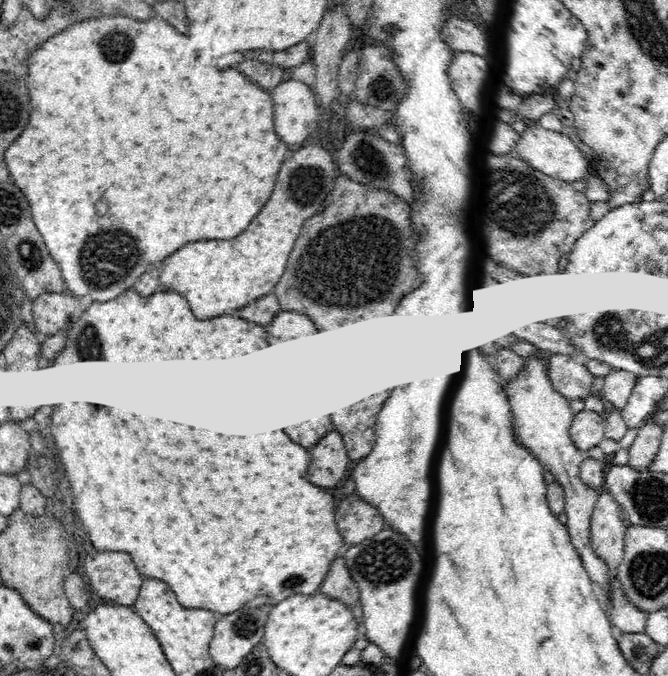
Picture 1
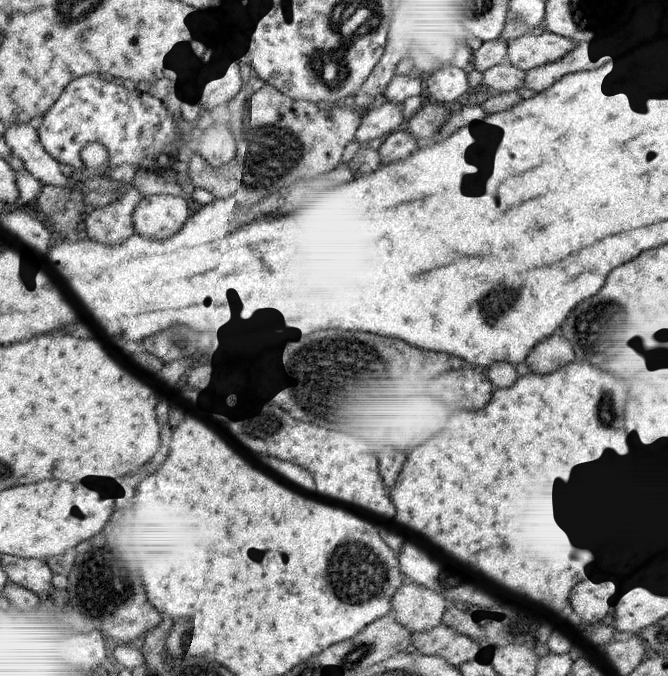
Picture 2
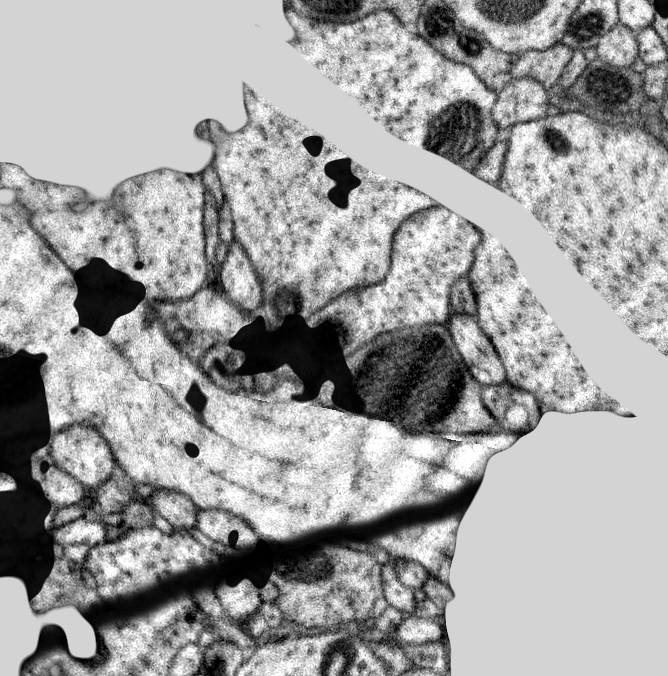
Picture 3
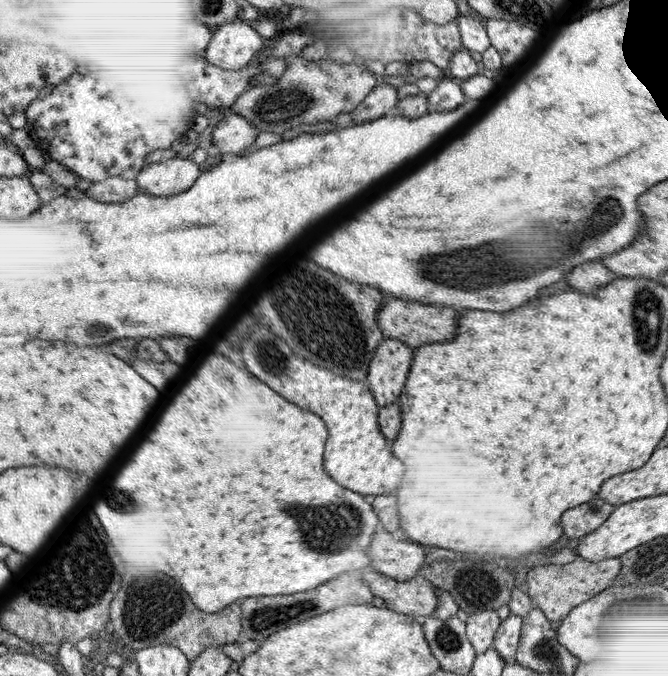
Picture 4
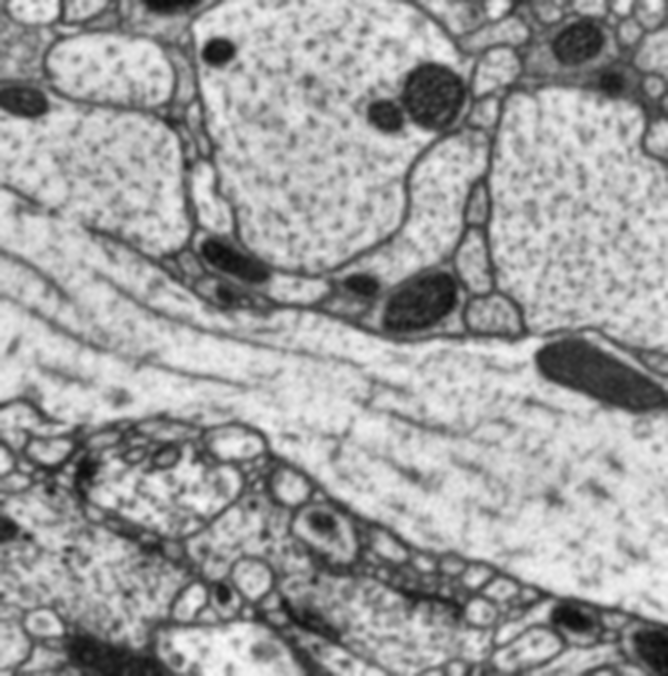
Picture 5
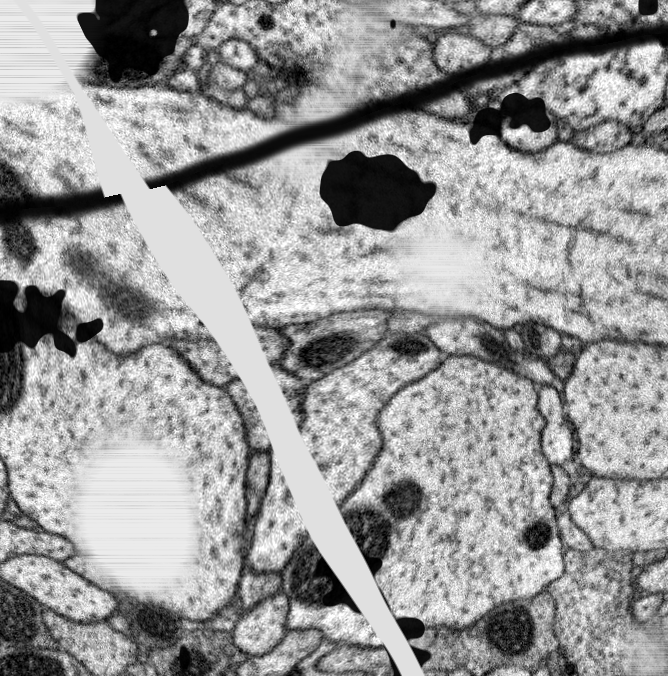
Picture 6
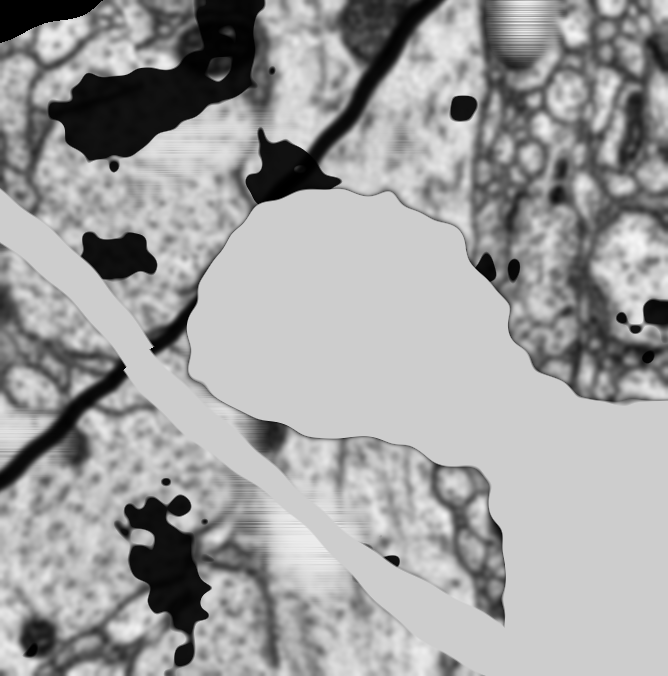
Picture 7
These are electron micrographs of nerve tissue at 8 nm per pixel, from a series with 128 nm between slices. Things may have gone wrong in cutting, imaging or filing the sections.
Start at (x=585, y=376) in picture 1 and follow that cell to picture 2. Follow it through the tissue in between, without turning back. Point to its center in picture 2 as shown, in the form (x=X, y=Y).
(x=383, y=121)

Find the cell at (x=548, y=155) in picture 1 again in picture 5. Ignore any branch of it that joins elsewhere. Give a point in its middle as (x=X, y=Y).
(x=254, y=580)

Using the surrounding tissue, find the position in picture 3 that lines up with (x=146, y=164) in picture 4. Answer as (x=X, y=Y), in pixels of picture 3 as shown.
(x=206, y=548)

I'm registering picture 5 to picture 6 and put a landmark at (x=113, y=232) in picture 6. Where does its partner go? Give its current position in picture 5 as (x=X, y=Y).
(x=586, y=410)

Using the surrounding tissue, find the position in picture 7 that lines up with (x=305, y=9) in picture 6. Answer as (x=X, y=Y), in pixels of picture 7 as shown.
(x=574, y=225)

